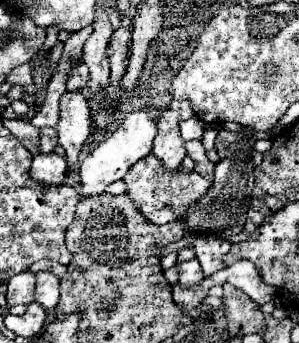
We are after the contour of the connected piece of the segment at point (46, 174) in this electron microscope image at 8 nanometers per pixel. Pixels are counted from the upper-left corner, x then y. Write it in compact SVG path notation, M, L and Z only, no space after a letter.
M40 153L32 159L32 179L48 185L60 185L66 181L66 157L58 153Z

